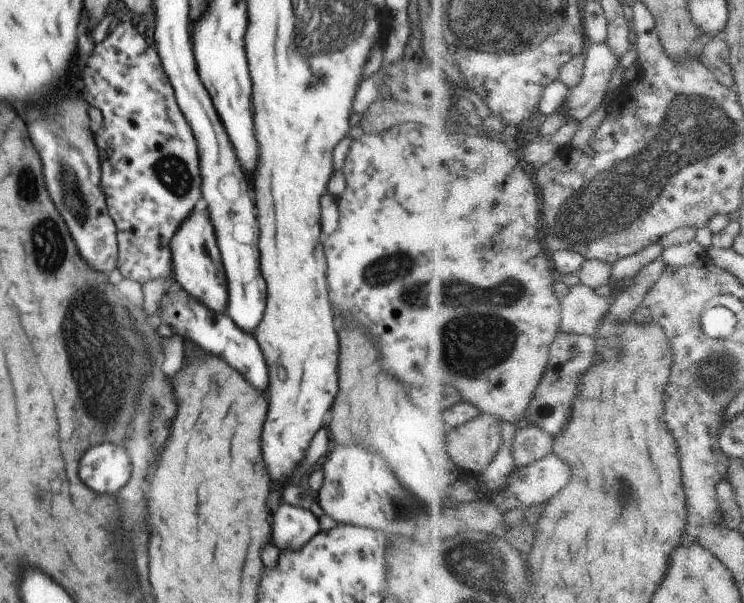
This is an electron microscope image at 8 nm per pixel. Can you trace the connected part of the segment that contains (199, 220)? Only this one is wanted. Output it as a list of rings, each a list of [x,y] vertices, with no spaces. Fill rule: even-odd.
[[[202,212],[189,214],[178,227],[177,233],[171,238],[170,250],[172,276],[177,281],[177,286],[184,289],[190,296],[198,298],[210,310],[222,312],[226,306],[226,298],[228,298],[226,274],[224,274],[224,266],[222,266],[222,258],[216,246],[216,236],[214,236],[210,218]]]

